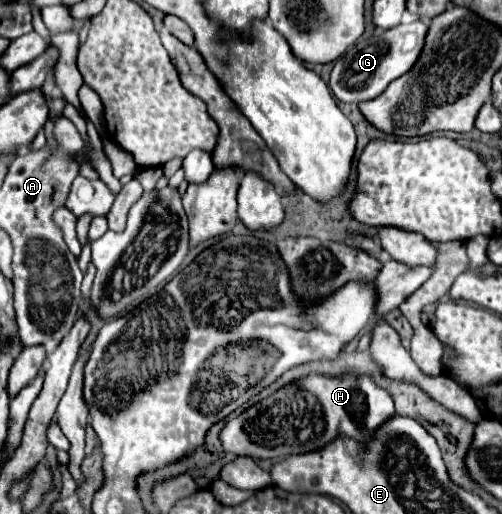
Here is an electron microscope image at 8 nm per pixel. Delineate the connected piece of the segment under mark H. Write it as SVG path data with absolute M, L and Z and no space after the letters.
M344 372L340 376L308 374L296 382L284 384L268 398L228 420L218 438L230 454L282 460L290 454L318 450L338 434L368 442L374 430L392 414L394 402L390 392L380 388L374 378L364 372Z

